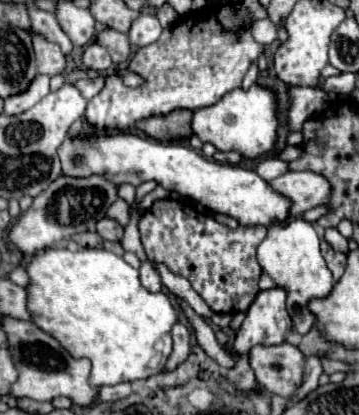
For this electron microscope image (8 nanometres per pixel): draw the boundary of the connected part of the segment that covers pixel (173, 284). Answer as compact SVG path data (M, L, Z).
M156 263L155 267L157 272L159 272L159 276L161 276L163 286L165 286L171 294L177 294L177 296L181 296L183 300L187 300L187 302L191 304L191 308L193 308L197 314L205 316L205 318L209 318L209 316L213 314L211 308L203 302L203 298L201 298L201 296L191 288L191 284L189 284L185 278L171 274L169 268L167 268L165 264Z

